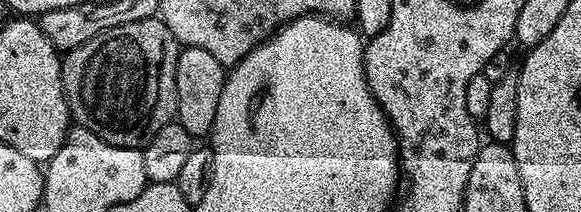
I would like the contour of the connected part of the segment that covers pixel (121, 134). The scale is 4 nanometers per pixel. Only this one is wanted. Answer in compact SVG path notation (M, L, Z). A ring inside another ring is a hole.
M153 16L149 19L141 19L137 23L121 23L121 27L109 27L105 31L93 35L93 39L81 43L81 47L66 50L62 54L61 60L63 62L63 90L65 91L70 120L74 124L93 131L93 135L105 139L105 143L113 143L117 147L125 147L126 149L142 149L144 145L150 143L153 135L157 135L157 131L161 131L161 127L170 125L176 120L177 83L175 82L175 76L177 75L177 59L179 58L180 48L179 42L171 34L169 27L165 27L165 23L160 21L158 16Z

